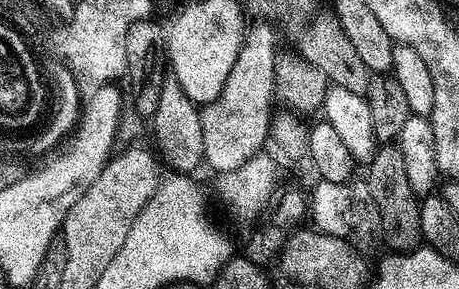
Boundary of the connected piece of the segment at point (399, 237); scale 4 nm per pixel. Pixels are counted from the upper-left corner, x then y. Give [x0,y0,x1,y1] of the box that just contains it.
[365,145,423,253]

